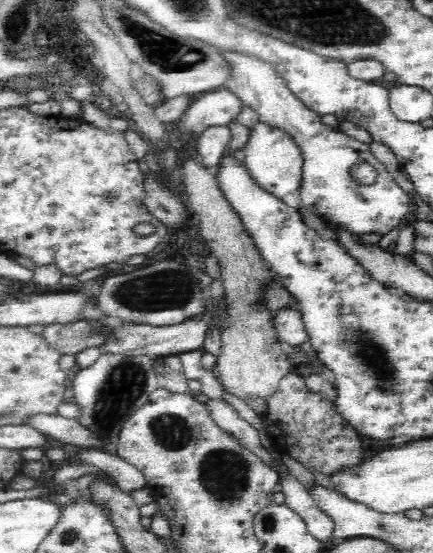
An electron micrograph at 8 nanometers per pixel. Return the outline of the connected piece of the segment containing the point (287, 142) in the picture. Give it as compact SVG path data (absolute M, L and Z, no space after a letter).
M259 120L250 129L249 141L243 151L244 165L248 174L270 195L282 199L285 195L295 192L297 188L301 188L303 150L287 130Z

